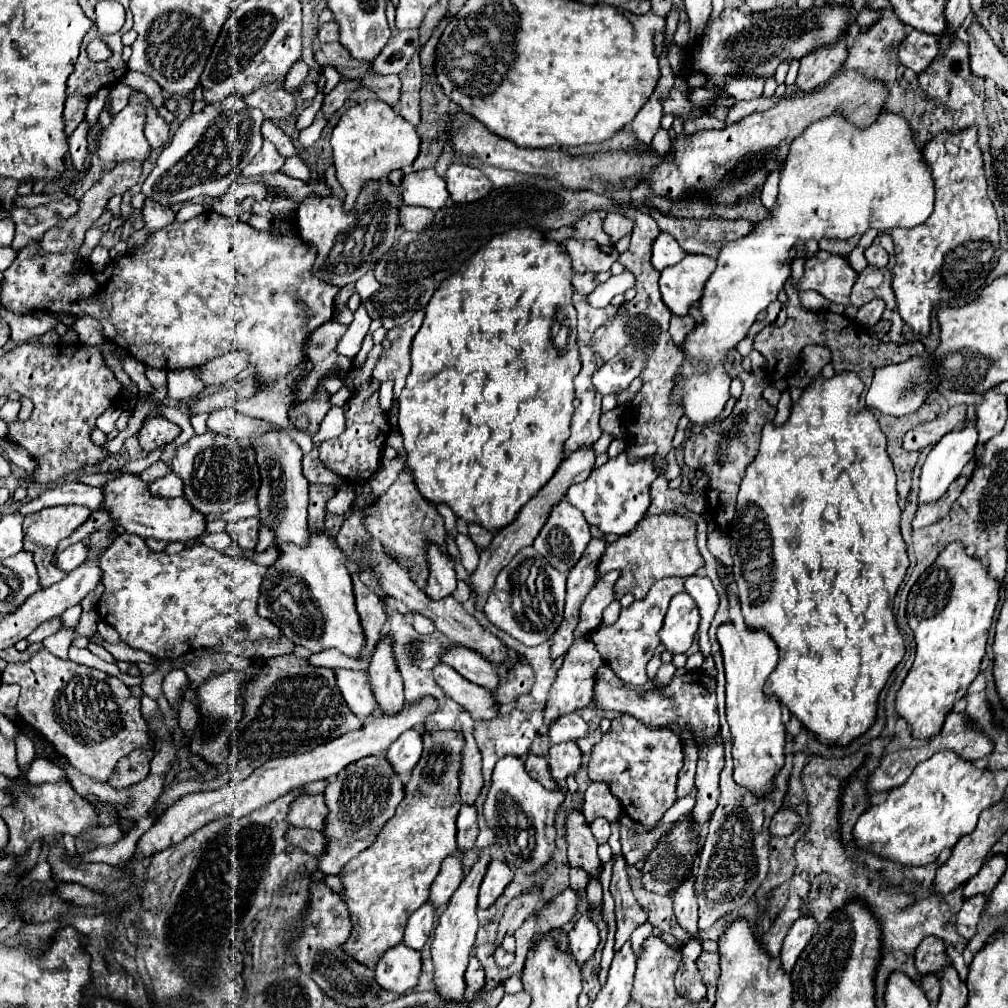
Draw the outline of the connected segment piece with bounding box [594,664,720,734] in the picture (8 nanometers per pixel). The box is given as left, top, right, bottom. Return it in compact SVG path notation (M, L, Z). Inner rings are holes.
M604 664L598 668L598 674L596 674L594 704L600 710L614 710L620 714L628 712L648 726L668 726L670 722L674 722L680 728L690 724L692 728L710 728L710 734L716 734L720 724L718 724L718 708L716 708L714 688L716 688L714 678L706 676L700 670L694 670L694 672L686 672L684 676L676 676L664 692L654 690L652 694L638 694L634 690L628 690L614 676L614 672Z

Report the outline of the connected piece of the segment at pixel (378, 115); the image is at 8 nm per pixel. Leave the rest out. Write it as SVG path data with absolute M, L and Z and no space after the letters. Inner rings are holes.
M366 100L348 108L332 132L332 150L336 178L346 190L344 212L352 212L360 188L370 180L380 180L392 170L406 170L418 156L420 138L416 128L408 124L392 106L380 100Z

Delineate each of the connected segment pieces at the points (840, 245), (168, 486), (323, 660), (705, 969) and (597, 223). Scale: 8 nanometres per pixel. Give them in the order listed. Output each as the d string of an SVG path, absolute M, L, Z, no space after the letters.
M854 236L848 240L820 240L820 250L838 254L838 256L848 256L858 246L858 240L860 240L860 236Z
M170 472L168 476L162 476L160 480L154 480L150 484L150 492L154 496L162 496L162 498L182 496L182 480L180 480L180 476L176 476L174 472Z
M324 650L324 652L312 654L308 658L308 662L312 666L324 666L324 668L332 668L332 670L338 670L338 668L366 670L368 668L368 660L354 660L354 658L344 656L342 652L336 652L336 650Z
M702 952L700 960L698 960L698 970L704 978L704 984L708 988L708 1002L714 1004L714 994L716 994L716 980L720 976L720 956L712 954L712 952Z
M604 210L584 214L576 224L572 224L572 228L574 228L572 238L576 238L576 240L596 240L602 246L612 246L608 234L604 234L604 230L602 230L604 216L606 216Z

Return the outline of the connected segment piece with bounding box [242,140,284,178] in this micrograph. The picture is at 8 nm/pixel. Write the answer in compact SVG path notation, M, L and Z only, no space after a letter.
M264 140L264 148L260 154L256 154L256 158L244 168L244 176L262 176L268 172L278 172L284 164L284 158L278 154L276 146L268 140Z

